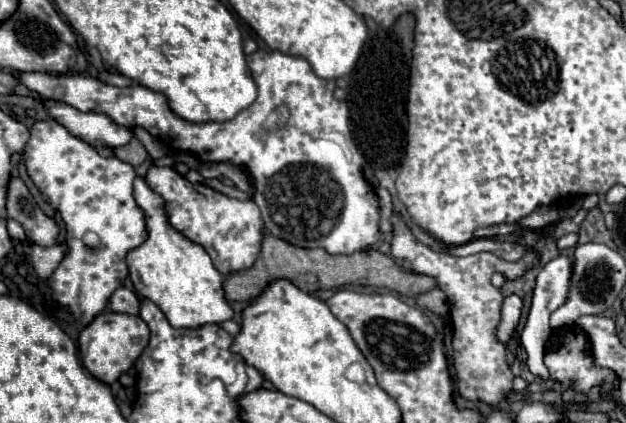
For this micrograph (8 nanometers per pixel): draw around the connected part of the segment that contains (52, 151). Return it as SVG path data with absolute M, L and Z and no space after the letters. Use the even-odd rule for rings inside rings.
M54 119L36 121L32 125L30 139L24 147L24 159L26 159L28 177L38 187L44 201L50 203L60 213L64 227L66 227L66 245L68 245L66 257L60 261L58 269L48 279L48 285L52 289L52 299L62 309L70 311L82 325L88 325L98 313L102 313L108 307L112 293L128 277L128 265L126 265L128 251L140 247L148 239L144 211L136 205L134 195L132 195L132 181L136 177L136 171L132 165L120 161L118 157L102 157L94 147L90 147L82 139L70 135ZM86 231L98 233L100 243L102 243L100 249L88 249L82 243L82 235Z

